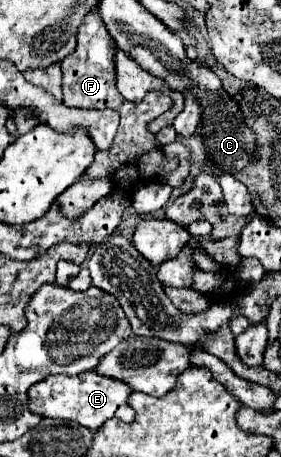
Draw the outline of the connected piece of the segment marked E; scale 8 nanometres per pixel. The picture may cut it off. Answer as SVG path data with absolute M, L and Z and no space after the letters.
M84 371L74 377L50 375L44 381L34 383L34 387L30 387L28 407L32 413L44 415L44 417L70 419L70 421L76 421L76 423L88 427L90 431L96 431L98 427L102 427L104 421L108 421L112 417L118 417L126 423L134 421L136 411L128 405L128 397L132 395L132 391L134 389L128 383L104 377L96 371Z

